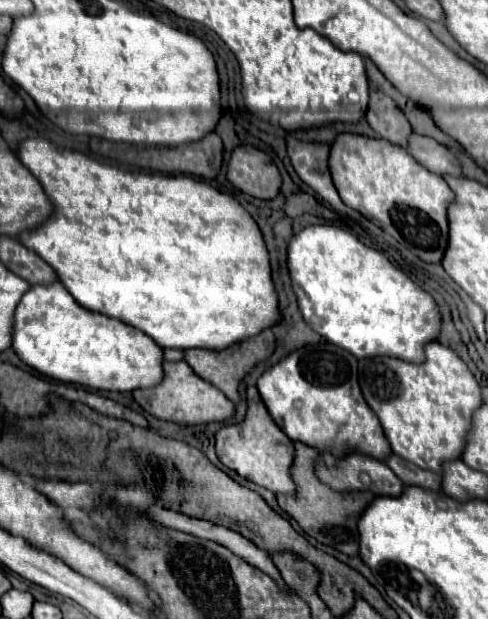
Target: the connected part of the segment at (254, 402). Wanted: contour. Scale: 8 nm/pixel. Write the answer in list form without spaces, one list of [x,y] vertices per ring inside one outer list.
[[[247,386],[247,398],[249,398],[249,404],[247,404],[247,414],[245,414],[243,422],[223,426],[217,430],[217,434],[215,434],[217,456],[229,470],[235,470],[239,476],[275,492],[275,494],[289,494],[295,490],[295,484],[289,478],[289,466],[293,460],[291,440],[271,420],[255,386]]]

